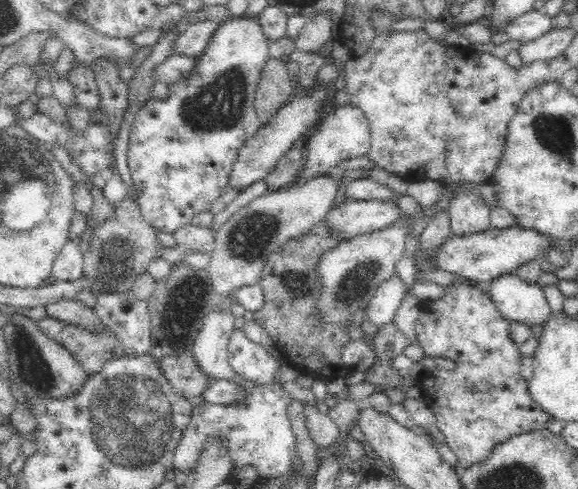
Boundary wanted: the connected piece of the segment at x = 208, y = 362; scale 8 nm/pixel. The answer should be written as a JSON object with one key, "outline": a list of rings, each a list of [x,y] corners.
{"outline":[[[211,312],[205,316],[205,322],[195,337],[190,353],[198,369],[211,381],[227,379],[235,384],[244,384],[244,380],[235,374],[228,363],[228,344],[234,330],[235,319],[229,312]]]}

